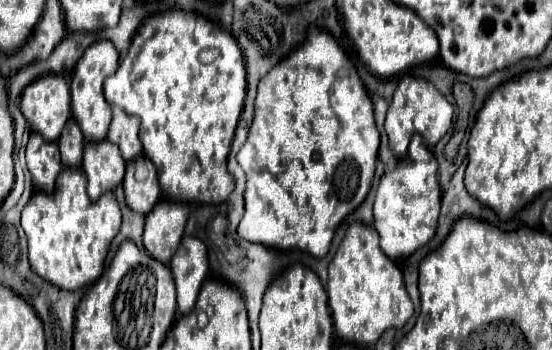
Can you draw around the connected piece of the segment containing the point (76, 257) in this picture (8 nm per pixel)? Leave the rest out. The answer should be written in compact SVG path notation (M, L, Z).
M65 168L51 194L35 194L29 200L23 210L21 226L29 240L31 268L63 290L79 290L91 286L101 276L109 244L121 226L121 210L113 192L91 202L83 172Z

